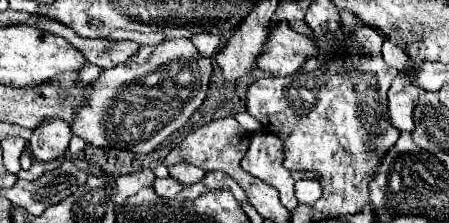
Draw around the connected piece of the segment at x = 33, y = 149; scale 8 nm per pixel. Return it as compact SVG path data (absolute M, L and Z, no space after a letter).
M48 119L44 127L36 127L30 137L30 153L36 161L48 163L62 157L72 139L72 131L62 119Z

